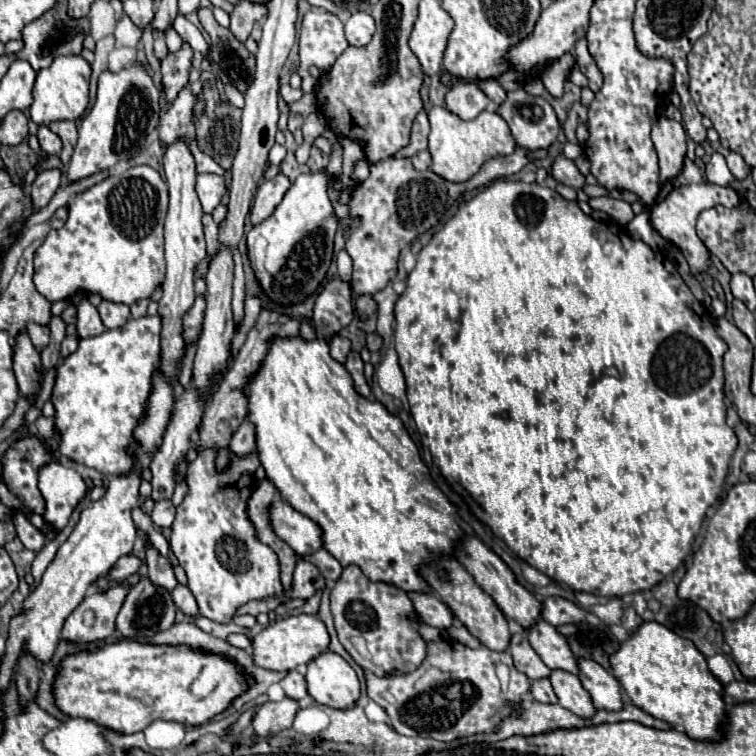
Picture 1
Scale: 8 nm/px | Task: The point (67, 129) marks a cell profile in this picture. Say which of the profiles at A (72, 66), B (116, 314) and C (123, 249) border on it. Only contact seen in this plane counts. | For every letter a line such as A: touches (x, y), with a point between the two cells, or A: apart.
A: touches (61, 120)
B: apart
C: apart

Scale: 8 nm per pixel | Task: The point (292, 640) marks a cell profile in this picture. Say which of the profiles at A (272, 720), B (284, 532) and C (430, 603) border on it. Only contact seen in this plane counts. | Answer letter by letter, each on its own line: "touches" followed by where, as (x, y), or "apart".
A: apart
B: apart
C: apart

